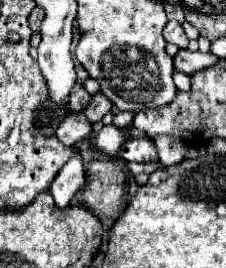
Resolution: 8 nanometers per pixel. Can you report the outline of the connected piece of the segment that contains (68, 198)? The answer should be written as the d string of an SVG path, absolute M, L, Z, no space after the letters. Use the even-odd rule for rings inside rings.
M75 154L61 170L59 174L55 176L53 184L51 184L51 194L55 198L55 204L59 208L67 208L71 206L75 194L85 186L85 170L83 170L83 162L81 162L81 156Z

